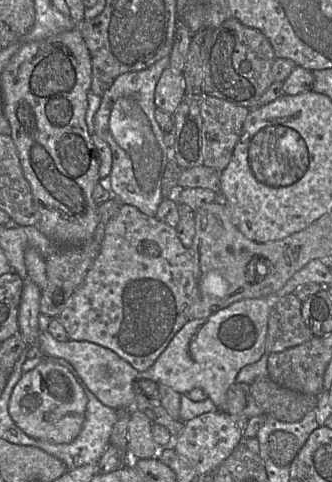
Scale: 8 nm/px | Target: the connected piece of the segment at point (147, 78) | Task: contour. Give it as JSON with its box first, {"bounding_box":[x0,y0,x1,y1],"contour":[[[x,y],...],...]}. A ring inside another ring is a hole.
{"bounding_box":[94,56,171,216],"contour":[[[165,56],[152,66],[135,72],[118,76],[112,86],[101,97],[101,104],[94,117],[96,135],[106,141],[112,151],[112,169],[106,184],[114,198],[123,204],[136,207],[148,216],[155,216],[159,204],[163,200],[162,178],[171,149],[164,142],[164,133],[155,118],[156,85],[163,73],[169,68],[170,56]]]}

